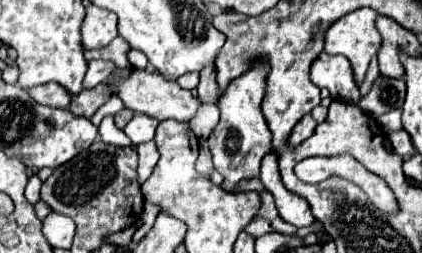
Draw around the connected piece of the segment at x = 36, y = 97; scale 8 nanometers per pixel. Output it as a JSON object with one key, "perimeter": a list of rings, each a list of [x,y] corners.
{"perimeter":[[[56,82],[34,86],[28,94],[34,102],[54,106],[54,108],[68,108],[70,104],[70,94],[66,94],[66,90],[62,90],[62,86],[58,86]]]}

